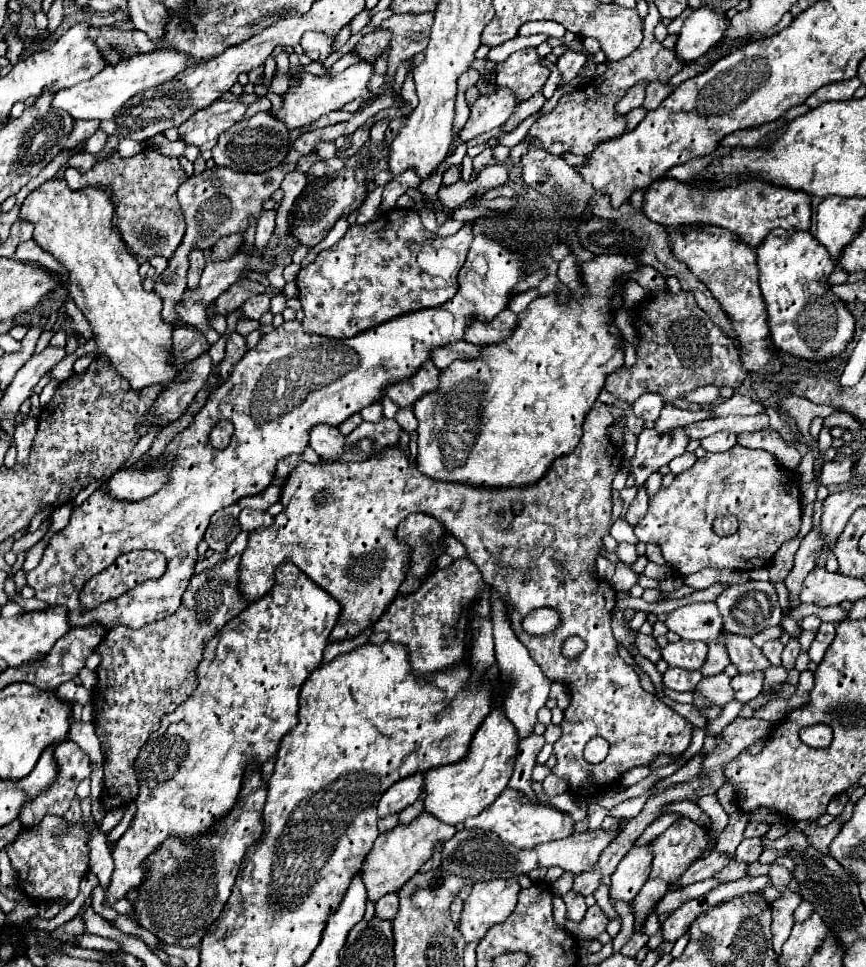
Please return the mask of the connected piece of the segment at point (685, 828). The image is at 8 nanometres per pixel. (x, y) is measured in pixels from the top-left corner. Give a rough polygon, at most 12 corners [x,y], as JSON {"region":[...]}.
{"region":[[677,819],[651,841],[651,877],[679,889],[709,847],[709,829]]}

